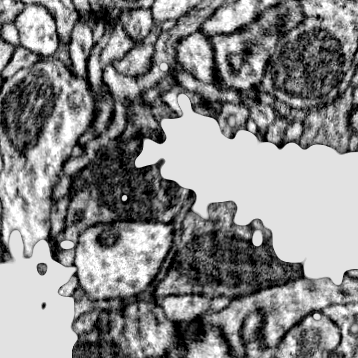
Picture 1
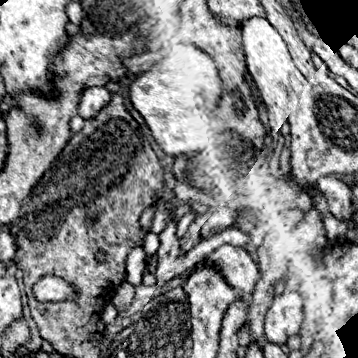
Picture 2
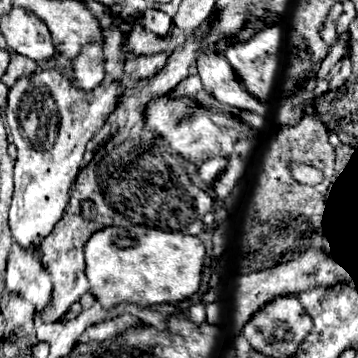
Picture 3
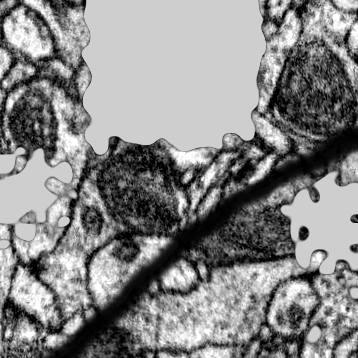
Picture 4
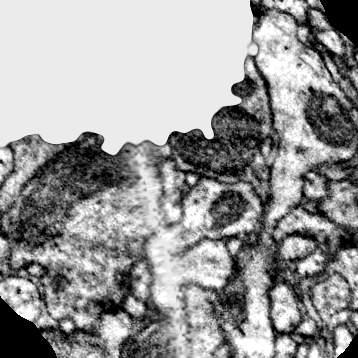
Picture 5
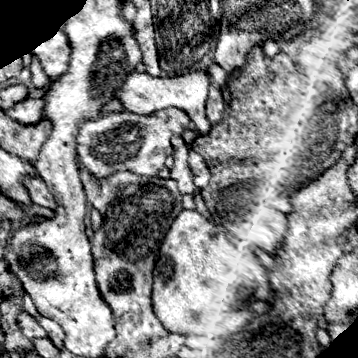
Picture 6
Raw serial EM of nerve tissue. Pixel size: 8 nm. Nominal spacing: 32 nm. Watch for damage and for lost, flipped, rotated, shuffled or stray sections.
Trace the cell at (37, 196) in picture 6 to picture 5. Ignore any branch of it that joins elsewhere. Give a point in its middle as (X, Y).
(314, 188)

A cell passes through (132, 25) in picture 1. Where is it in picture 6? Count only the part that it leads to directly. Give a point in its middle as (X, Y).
(7, 98)

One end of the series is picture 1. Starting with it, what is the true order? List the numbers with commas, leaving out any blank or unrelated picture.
1, 2, 3, 4, 5, 6

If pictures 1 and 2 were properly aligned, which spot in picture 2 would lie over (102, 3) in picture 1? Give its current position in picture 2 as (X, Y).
(343, 255)

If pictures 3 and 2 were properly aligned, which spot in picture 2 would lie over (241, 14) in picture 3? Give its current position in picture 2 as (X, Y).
(240, 341)

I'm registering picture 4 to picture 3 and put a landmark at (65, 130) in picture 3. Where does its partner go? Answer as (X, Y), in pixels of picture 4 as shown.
(62, 138)

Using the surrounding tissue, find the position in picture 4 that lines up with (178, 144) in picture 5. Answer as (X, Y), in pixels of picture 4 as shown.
(171, 222)

